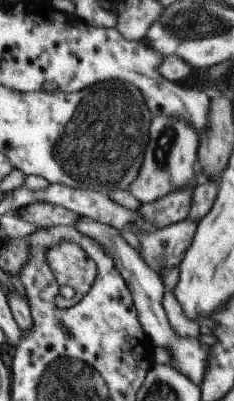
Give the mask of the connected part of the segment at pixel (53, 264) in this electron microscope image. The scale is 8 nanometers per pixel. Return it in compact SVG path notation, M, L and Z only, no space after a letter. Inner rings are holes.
M60 242L59 246L51 246L45 254L45 262L56 278L57 287L69 286L75 290L71 298L56 294L53 304L59 310L75 306L85 298L97 274L95 261L76 242Z

